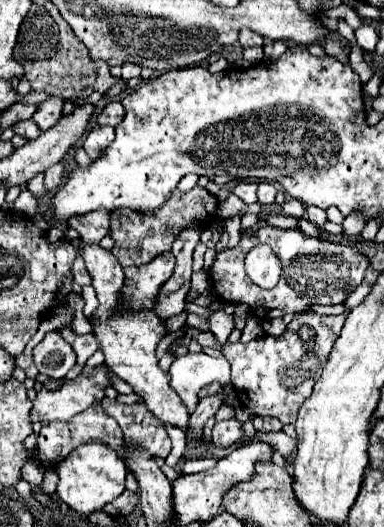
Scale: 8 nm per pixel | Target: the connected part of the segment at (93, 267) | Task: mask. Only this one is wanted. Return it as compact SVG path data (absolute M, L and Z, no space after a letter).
M79 242L79 252L85 260L85 266L93 278L93 288L97 290L99 298L99 308L93 318L93 334L97 336L101 350L105 352L105 362L107 366L125 380L127 384L133 386L137 394L141 394L143 402L147 408L163 422L181 428L187 432L189 428L189 410L177 396L177 392L169 386L169 376L159 368L159 358L155 354L159 340L165 336L165 324L155 316L153 310L145 310L143 314L121 314L117 310L117 290L121 290L121 280L123 280L123 268L113 256L111 250L101 248L99 244L89 244L89 242Z

